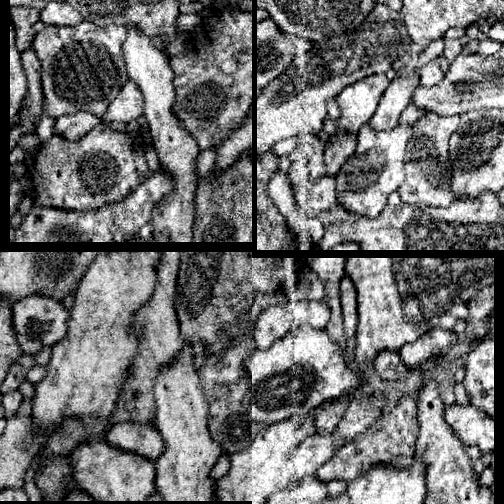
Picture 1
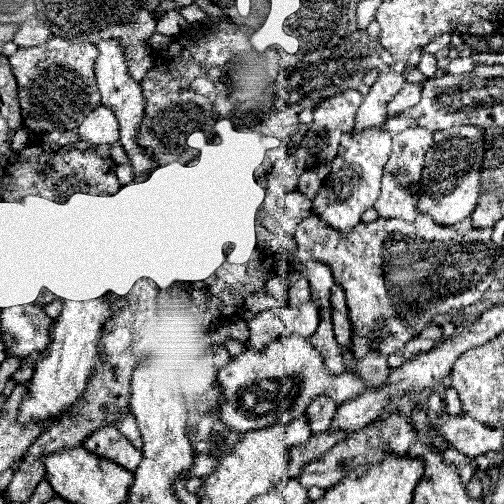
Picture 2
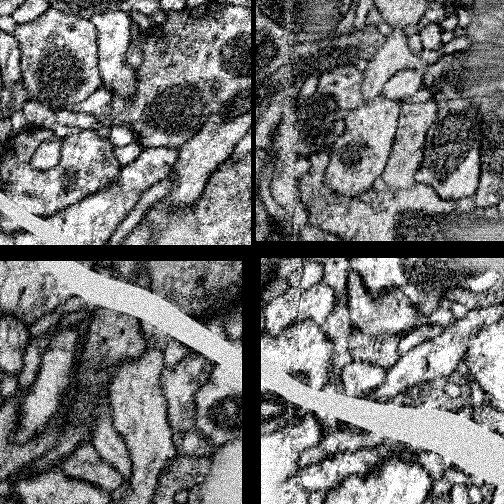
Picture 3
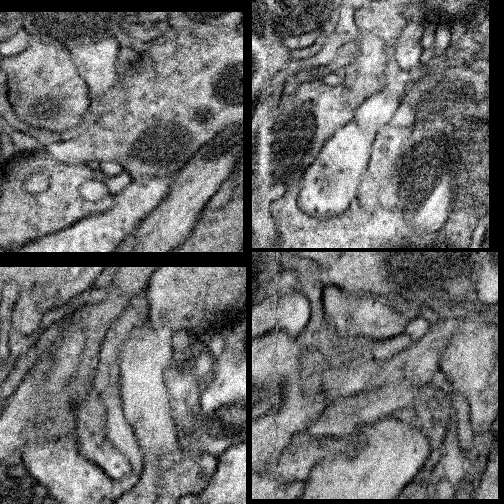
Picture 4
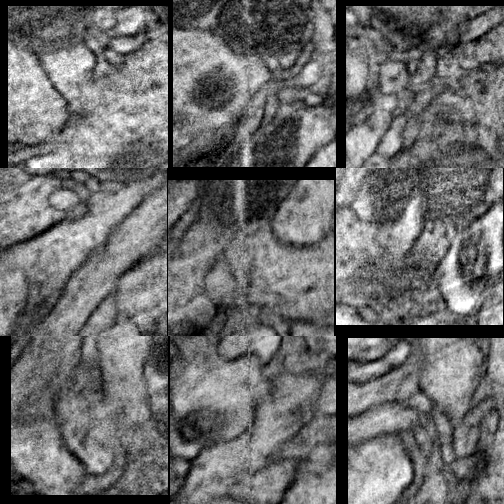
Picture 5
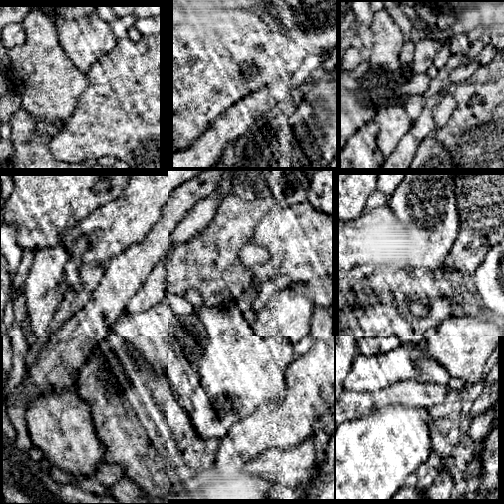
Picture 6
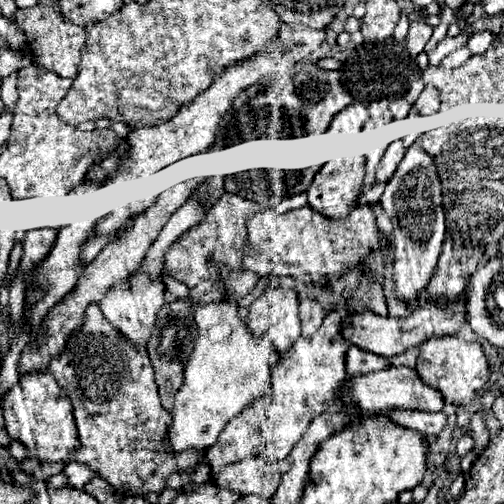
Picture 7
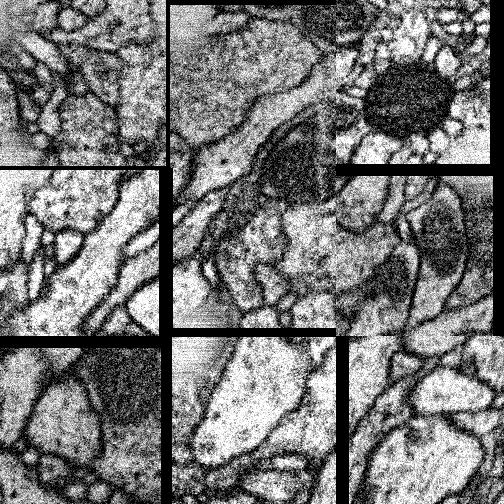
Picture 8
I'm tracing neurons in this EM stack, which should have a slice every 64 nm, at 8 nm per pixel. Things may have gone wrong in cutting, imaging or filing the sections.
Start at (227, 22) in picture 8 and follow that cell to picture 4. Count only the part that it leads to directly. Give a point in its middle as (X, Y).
(145, 33)

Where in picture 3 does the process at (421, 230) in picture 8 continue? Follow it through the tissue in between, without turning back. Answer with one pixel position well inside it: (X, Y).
(450, 166)

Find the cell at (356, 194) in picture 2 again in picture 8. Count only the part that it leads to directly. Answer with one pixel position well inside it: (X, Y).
(356, 206)

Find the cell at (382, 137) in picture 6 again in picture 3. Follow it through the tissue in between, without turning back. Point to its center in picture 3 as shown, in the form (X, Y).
(405, 83)

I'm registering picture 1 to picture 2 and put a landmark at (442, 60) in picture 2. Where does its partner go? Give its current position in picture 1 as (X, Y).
(462, 43)

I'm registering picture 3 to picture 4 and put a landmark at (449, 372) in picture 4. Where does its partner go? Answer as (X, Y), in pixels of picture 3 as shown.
(472, 361)

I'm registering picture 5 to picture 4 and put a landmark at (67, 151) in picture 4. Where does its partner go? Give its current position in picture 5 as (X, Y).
(46, 166)

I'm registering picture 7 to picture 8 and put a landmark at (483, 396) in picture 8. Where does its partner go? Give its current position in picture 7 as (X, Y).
(436, 396)

